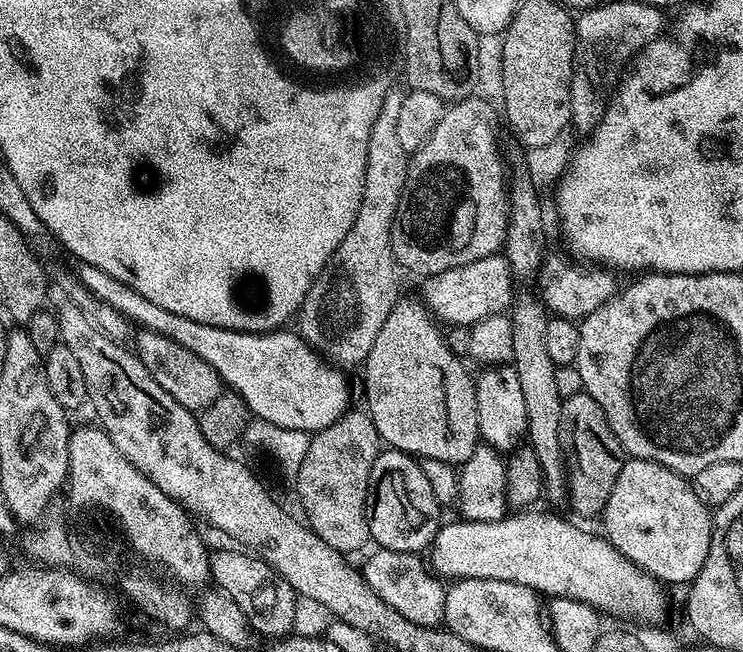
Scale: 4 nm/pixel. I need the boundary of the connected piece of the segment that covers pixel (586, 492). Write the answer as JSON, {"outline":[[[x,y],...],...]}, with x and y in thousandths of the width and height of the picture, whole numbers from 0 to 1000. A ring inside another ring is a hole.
{"outline":[[[782,600],[773,604],[771,609],[759,610],[758,615],[754,684],[762,730],[764,724],[764,767],[778,790],[806,793],[826,752],[826,739],[832,733],[834,718],[840,713],[841,701],[837,698],[832,672],[824,664],[816,647],[816,635],[810,629],[810,623],[805,623],[805,617],[799,617],[799,610],[794,610],[790,601]]]}

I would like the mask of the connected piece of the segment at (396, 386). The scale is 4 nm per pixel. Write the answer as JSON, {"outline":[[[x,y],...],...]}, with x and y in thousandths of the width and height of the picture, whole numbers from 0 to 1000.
{"outline":[[[540,459],[525,475],[520,494],[514,494],[509,518],[503,518],[503,531],[487,558],[498,607],[493,632],[501,640],[513,676],[524,689],[548,693],[556,702],[585,706],[599,715],[618,715],[627,710],[633,696],[638,696],[647,673],[646,649],[641,640],[641,583],[608,541],[607,531],[598,523],[596,512],[585,503],[588,498],[572,474],[563,469],[552,460]]]}

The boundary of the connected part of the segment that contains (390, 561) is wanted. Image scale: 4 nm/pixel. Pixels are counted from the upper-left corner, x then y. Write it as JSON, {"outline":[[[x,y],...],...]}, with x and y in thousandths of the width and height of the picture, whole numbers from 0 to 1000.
{"outline":[[[507,839],[505,845],[498,848],[495,860],[487,865],[490,891],[501,900],[503,911],[509,911],[509,917],[514,917],[514,923],[520,923],[525,933],[536,936],[536,942],[541,942],[541,948],[552,948],[552,954],[564,957],[567,963],[588,962],[598,949],[598,925],[603,916],[599,891],[585,876],[577,874],[573,865],[573,873],[571,873],[564,851],[532,847],[514,839]]]}

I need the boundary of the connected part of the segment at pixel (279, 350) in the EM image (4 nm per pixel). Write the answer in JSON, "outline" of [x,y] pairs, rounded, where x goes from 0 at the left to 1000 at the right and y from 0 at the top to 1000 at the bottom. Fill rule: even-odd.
{"outline":[[[109,403],[106,410],[108,429],[125,462],[153,469],[163,488],[180,494],[186,491],[206,511],[227,515],[266,543],[277,557],[288,561],[297,584],[328,613],[341,640],[388,655],[393,661],[424,666],[456,647],[470,630],[468,583],[456,571],[459,566],[437,551],[397,508],[373,506],[346,512],[288,503],[245,488],[245,482],[218,475],[218,469],[202,463],[202,457],[191,457],[186,445],[170,439],[170,433],[159,433],[153,420],[132,414],[132,408]]]}

